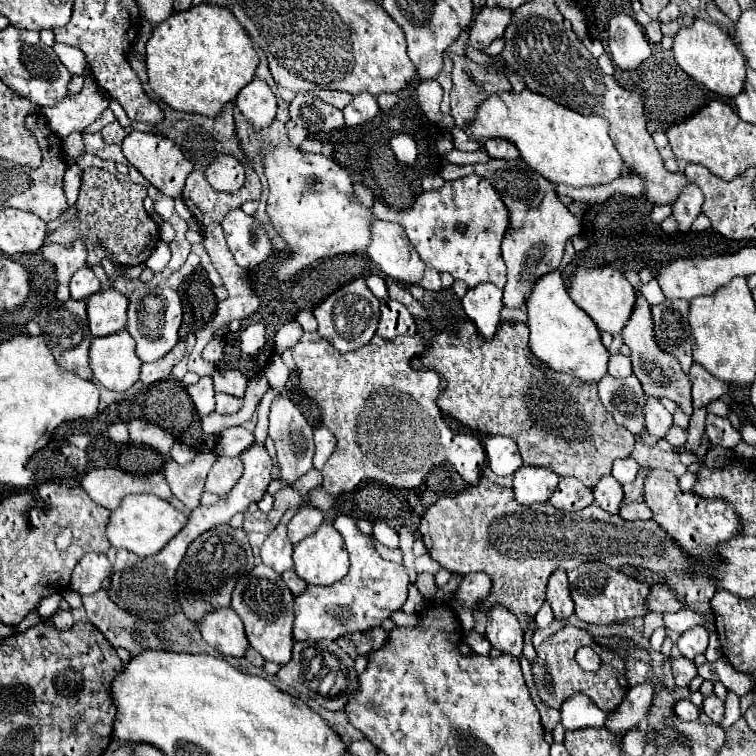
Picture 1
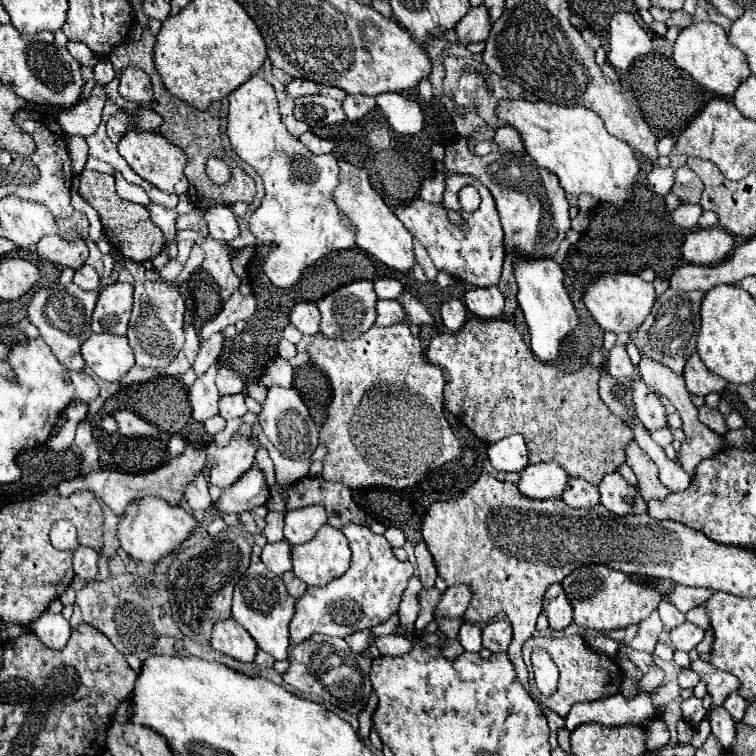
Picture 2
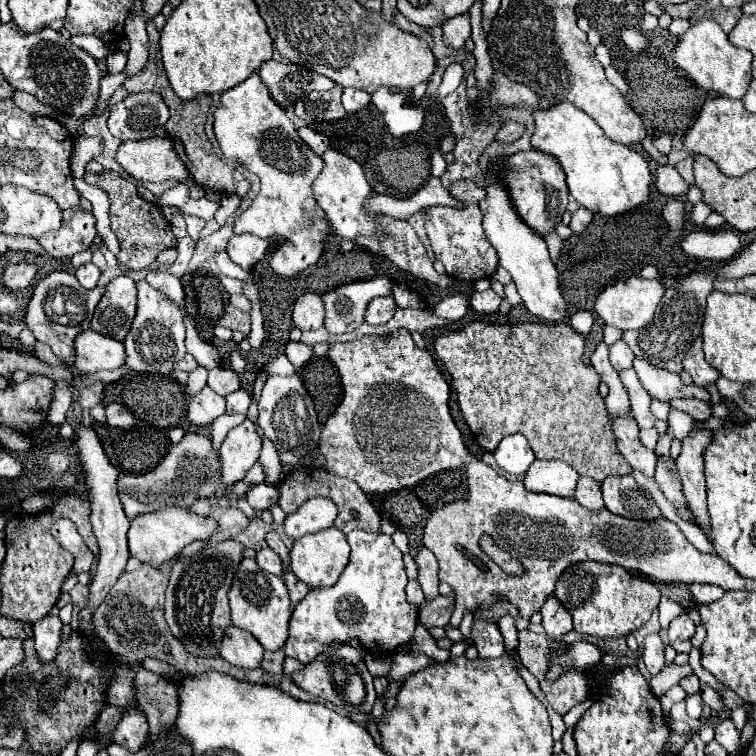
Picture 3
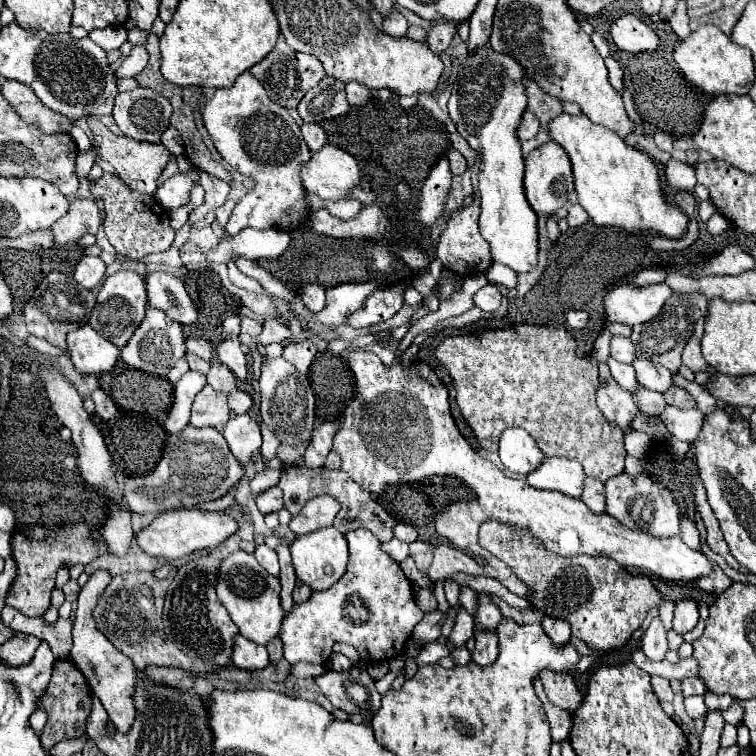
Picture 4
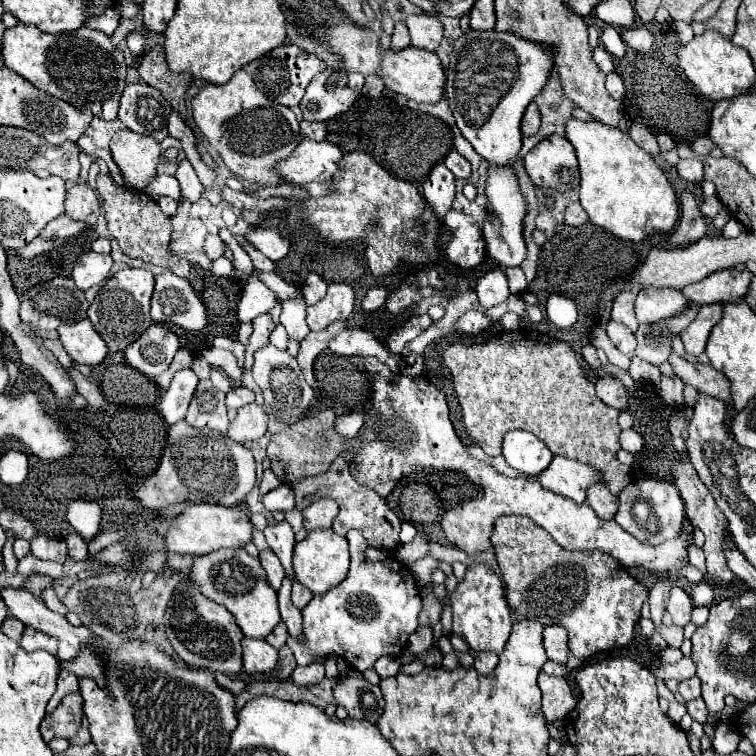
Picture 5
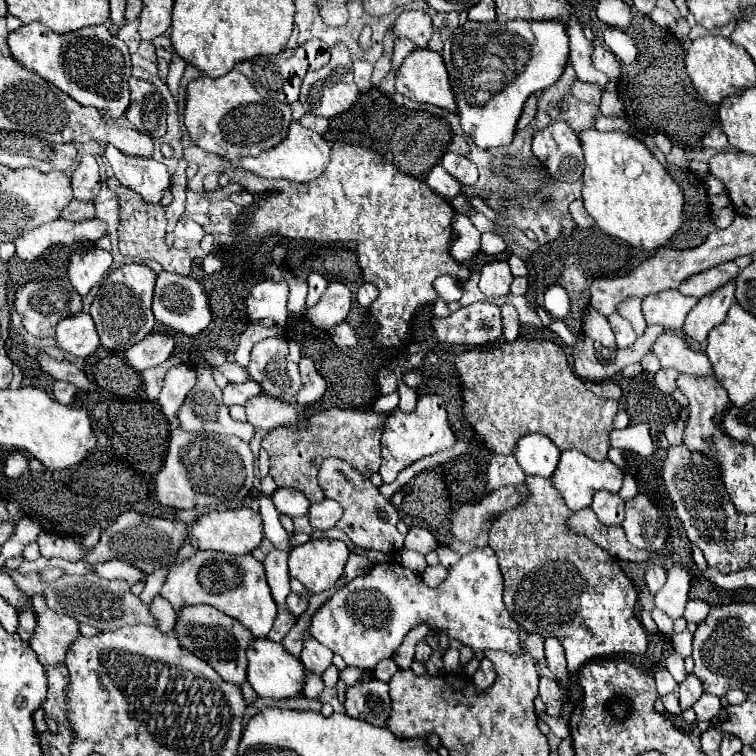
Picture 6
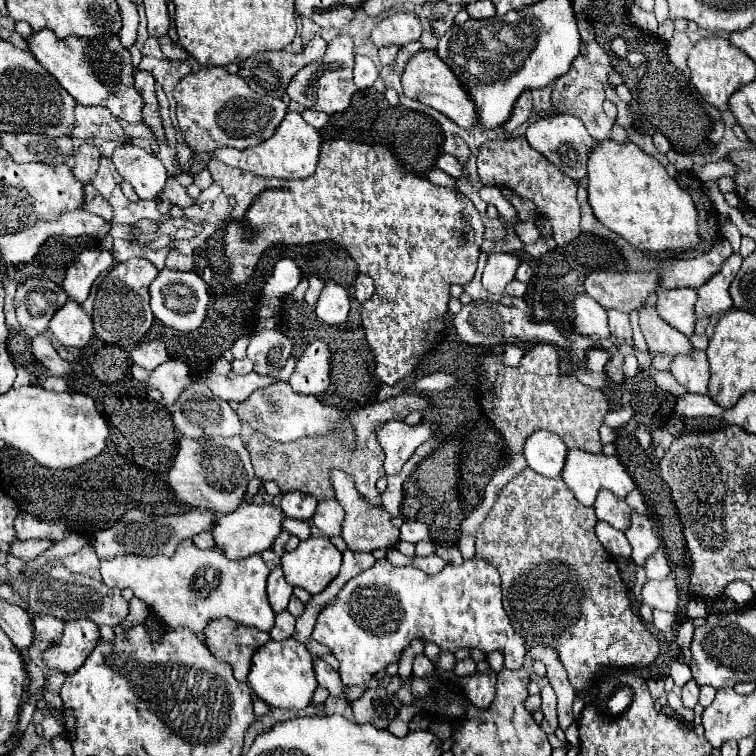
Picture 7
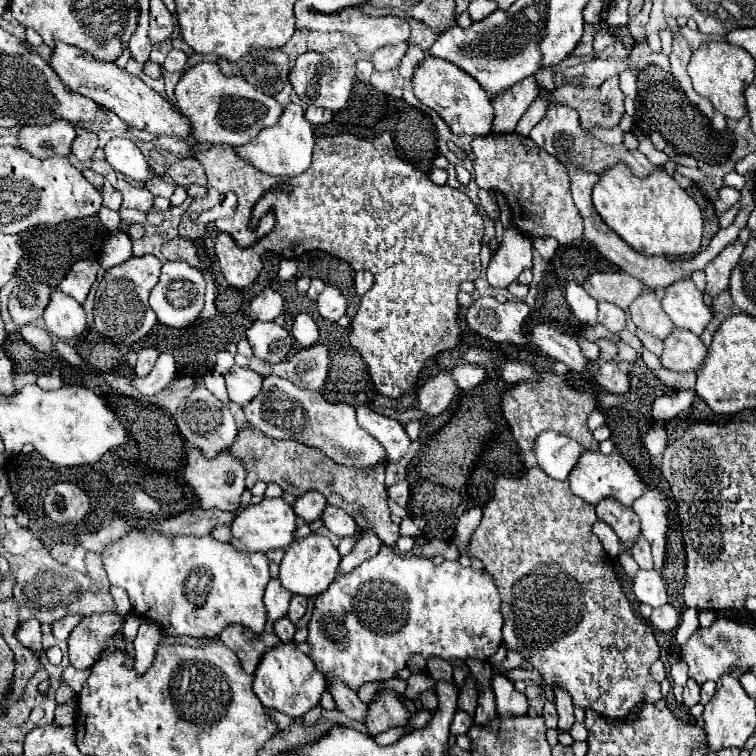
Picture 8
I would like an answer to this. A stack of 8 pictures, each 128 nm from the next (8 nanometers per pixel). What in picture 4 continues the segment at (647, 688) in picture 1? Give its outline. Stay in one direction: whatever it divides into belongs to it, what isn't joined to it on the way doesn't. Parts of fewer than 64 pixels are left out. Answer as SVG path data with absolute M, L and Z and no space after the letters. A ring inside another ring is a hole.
M656 616L648 630L644 632L642 636L642 652L650 658L650 660L664 660L664 654L668 650L668 644L666 644L666 630L660 622L660 618Z

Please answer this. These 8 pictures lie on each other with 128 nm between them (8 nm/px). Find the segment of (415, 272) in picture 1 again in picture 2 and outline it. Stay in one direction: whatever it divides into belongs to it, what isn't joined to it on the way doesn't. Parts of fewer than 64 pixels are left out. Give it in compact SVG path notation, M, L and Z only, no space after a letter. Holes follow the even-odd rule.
M340 162L340 184L334 192L334 200L338 208L354 222L358 228L358 240L356 244L372 254L376 260L384 262L392 270L398 272L410 272L414 266L414 242L410 232L404 228L404 224L392 214L392 210L384 204L382 196L374 192L374 188L368 182L368 174L364 168L352 166L348 162Z

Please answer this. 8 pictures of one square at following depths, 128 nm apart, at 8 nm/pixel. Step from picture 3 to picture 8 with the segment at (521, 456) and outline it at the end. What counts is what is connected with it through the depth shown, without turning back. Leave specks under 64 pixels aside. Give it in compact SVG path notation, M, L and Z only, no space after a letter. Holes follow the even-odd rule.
M542 432L534 440L534 456L538 466L556 480L566 480L576 466L584 448L568 436L556 432Z

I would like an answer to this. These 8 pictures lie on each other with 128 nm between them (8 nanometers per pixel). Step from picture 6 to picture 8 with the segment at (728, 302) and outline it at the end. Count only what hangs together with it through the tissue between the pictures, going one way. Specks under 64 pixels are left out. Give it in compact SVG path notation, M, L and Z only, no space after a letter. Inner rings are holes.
M736 240L734 244L726 246L722 254L716 256L716 260L712 260L704 272L706 272L706 290L704 294L716 298L720 292L724 292L728 288L728 280L730 280L730 272L732 268L738 264L740 254L742 254L744 246Z

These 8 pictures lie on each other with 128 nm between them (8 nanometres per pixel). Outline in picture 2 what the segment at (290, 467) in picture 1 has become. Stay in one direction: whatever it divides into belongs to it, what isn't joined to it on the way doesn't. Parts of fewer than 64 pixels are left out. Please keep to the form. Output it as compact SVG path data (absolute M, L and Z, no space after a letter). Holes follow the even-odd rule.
M280 386L268 388L268 396L266 396L264 408L260 412L260 424L262 424L264 434L268 436L268 440L286 458L294 458L298 462L306 462L306 460L310 460L312 452L318 446L318 426L310 418L308 408L302 402L302 398L300 398L296 388L280 388ZM270 510L266 514L266 528L264 528L264 536L268 538L268 542L280 542L284 540L284 512L274 512Z

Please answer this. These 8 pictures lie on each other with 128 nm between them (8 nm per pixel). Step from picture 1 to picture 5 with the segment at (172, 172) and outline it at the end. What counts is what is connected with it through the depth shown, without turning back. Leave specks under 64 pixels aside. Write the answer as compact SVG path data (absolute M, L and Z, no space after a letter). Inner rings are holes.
M130 130L114 134L112 152L118 164L124 186L134 190L144 190L156 178L156 168L160 162L160 144L150 136L140 136Z

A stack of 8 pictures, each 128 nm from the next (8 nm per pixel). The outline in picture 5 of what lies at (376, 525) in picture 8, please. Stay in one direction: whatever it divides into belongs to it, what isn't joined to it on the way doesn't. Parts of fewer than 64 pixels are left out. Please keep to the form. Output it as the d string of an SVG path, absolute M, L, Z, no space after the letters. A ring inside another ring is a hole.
M324 410L316 416L302 418L300 422L292 424L272 436L272 440L268 444L268 458L272 460L272 472L284 484L292 484L304 476L314 476L314 474L326 472L326 468L330 468L332 460L354 442L354 440L342 438L340 434L334 432L334 428L332 428L334 418L336 418L334 410Z

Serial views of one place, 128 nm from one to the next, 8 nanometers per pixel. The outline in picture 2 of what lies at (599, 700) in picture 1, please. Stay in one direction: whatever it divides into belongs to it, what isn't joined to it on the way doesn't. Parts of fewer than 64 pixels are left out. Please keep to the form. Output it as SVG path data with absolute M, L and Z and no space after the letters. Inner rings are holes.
M574 634L574 636L562 636L562 638L550 638L550 636L534 636L530 642L524 644L524 662L528 666L529 684L534 698L548 706L550 710L554 710L556 714L560 714L562 718L568 714L570 706L576 704L576 702L594 702L594 700L604 700L608 696L616 696L620 692L620 686L624 682L624 676L622 676L622 670L618 668L618 664L606 656L606 654L600 654L600 652L594 652L584 636L580 634ZM534 646L540 646L544 650L548 650L548 654L552 656L554 664L558 666L560 670L560 680L558 680L558 690L554 696L550 698L544 698L538 690L536 690L533 666L530 664L530 654L534 650Z

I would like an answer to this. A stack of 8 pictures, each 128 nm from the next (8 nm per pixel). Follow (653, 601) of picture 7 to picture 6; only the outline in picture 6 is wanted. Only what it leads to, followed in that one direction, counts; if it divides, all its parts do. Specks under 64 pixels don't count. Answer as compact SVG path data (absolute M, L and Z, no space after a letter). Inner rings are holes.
M680 566L672 568L668 572L668 580L662 586L662 590L654 596L656 608L664 610L670 618L680 618L684 614L686 602L688 602L688 590L690 590L692 574Z

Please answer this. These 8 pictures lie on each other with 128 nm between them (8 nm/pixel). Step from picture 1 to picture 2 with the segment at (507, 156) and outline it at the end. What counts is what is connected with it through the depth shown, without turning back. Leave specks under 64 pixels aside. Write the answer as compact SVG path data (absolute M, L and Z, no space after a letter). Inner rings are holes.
M502 126L496 130L494 134L494 142L504 148L504 150L510 150L510 152L520 152L524 146L522 146L522 138L518 136L518 132L514 132L514 128L510 126Z

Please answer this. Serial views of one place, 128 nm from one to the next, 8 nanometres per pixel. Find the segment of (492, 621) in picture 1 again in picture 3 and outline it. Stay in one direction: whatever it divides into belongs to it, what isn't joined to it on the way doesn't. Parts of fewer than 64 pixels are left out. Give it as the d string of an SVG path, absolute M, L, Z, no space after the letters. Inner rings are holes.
M474 620L472 640L480 658L500 658L504 654L504 638L496 624Z

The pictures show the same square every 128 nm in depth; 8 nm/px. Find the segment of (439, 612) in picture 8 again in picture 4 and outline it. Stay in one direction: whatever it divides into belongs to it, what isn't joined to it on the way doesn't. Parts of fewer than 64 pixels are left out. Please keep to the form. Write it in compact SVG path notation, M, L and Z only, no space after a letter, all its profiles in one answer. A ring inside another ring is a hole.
M352 530L346 534L350 546L350 560L344 576L328 590L316 590L312 596L302 602L294 604L292 612L284 618L280 628L280 638L284 642L284 658L290 664L296 662L310 662L310 664L326 664L332 646L336 642L344 642L354 646L360 652L364 662L372 660L392 660L398 658L404 650L406 640L410 638L414 626L422 620L422 610L414 602L410 580L402 574L398 562L394 562L380 546L380 540L370 530ZM480 594L480 606L478 606L478 626L480 628L486 628L486 630L496 630L498 622L502 620L502 614L500 610L490 602L490 596L486 594Z

